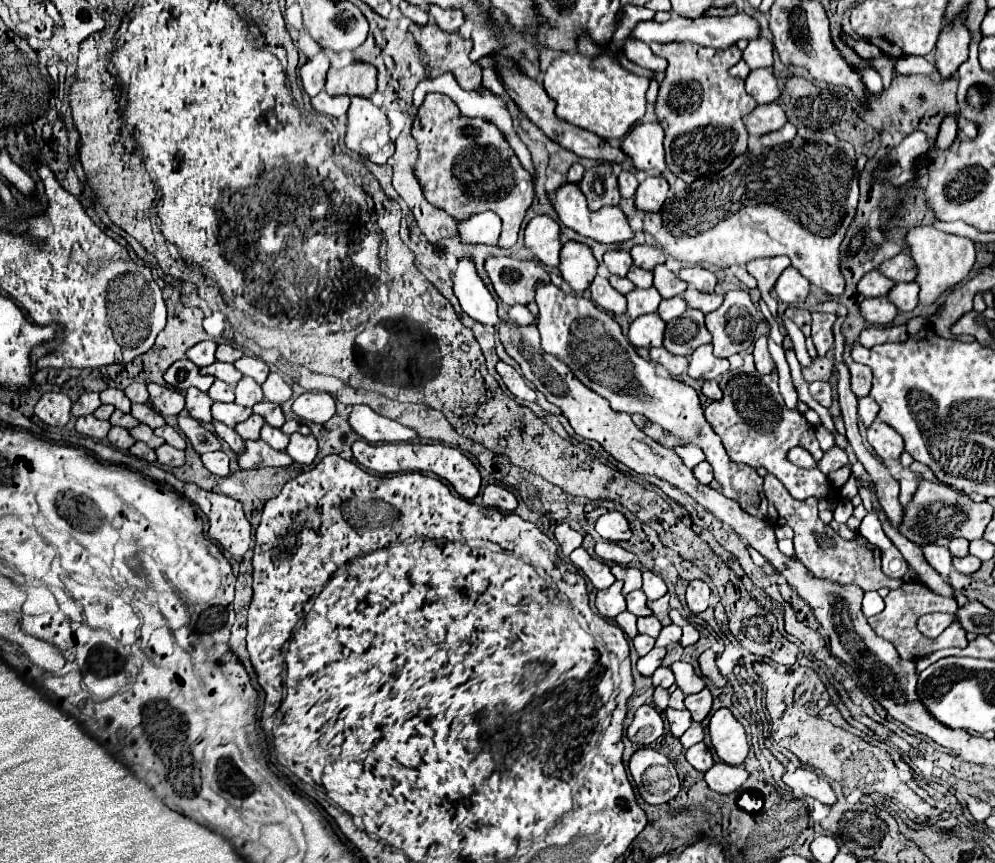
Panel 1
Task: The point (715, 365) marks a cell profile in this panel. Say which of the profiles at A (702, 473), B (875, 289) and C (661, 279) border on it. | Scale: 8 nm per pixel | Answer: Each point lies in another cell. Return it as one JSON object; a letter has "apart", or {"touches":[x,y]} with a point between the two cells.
{"A":"apart","B":"apart","C":"apart"}

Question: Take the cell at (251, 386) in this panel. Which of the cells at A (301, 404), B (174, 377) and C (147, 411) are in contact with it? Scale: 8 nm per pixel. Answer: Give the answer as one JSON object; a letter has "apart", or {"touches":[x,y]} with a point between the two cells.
{"A":"apart","B":"apart","C":"apart"}

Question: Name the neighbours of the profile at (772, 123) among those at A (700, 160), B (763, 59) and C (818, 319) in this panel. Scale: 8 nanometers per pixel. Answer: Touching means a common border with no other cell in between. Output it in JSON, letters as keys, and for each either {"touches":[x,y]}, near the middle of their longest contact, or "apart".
{"A":{"touches":[743,120]},"B":"apart","C":"apart"}

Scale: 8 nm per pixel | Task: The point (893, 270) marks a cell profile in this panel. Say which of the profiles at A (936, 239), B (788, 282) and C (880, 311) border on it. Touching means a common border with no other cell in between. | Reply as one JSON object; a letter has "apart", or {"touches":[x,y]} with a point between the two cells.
{"A":{"touches":[915,265]},"B":"apart","C":"apart"}

